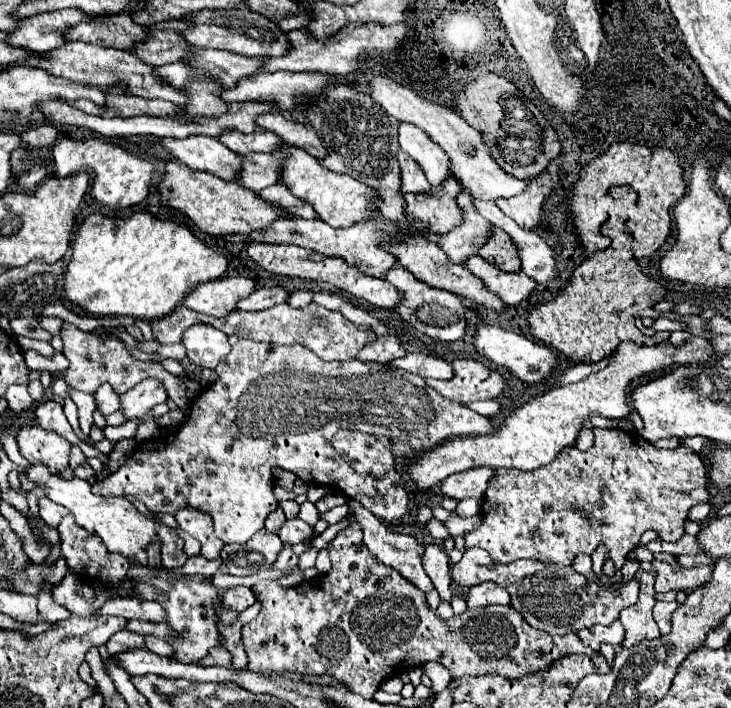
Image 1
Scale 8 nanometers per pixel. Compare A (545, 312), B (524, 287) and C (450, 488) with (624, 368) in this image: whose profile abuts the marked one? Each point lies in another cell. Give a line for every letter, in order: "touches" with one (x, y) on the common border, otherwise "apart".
A: touches (618, 344)
B: apart
C: touches (466, 470)

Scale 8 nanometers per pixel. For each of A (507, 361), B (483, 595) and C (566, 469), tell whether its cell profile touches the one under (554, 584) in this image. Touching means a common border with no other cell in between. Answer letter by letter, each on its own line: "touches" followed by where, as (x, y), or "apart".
A: apart
B: touches (496, 584)
C: touches (518, 559)

